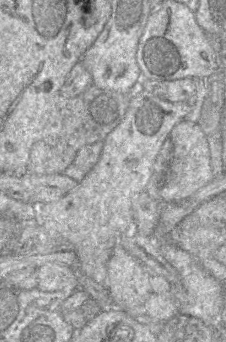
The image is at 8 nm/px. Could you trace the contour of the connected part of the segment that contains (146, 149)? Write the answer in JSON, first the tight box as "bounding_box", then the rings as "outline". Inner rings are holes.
{"bounding_box":[34,90,192,288],"outline":[[[141,90],[131,94],[129,107],[121,122],[106,136],[101,156],[95,166],[88,172],[68,194],[51,203],[34,203],[36,206],[35,221],[52,238],[63,238],[73,246],[78,264],[76,271],[84,274],[107,288],[107,263],[113,248],[119,244],[120,237],[134,225],[133,203],[136,197],[145,190],[153,173],[156,157],[173,128],[192,111],[185,102],[170,102],[152,93]]]}

